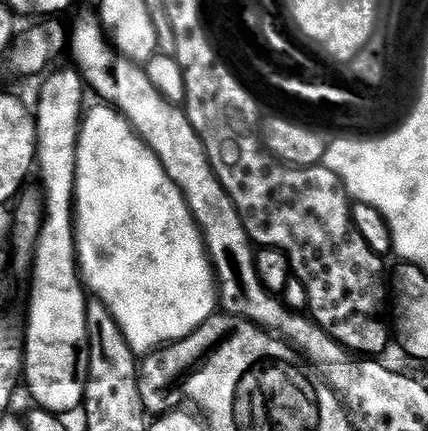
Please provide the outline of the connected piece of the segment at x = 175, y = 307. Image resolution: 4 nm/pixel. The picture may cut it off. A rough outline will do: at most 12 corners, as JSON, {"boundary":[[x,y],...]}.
{"boundary":[[114,107],[76,154],[82,282],[137,356],[218,311],[184,195]]}

